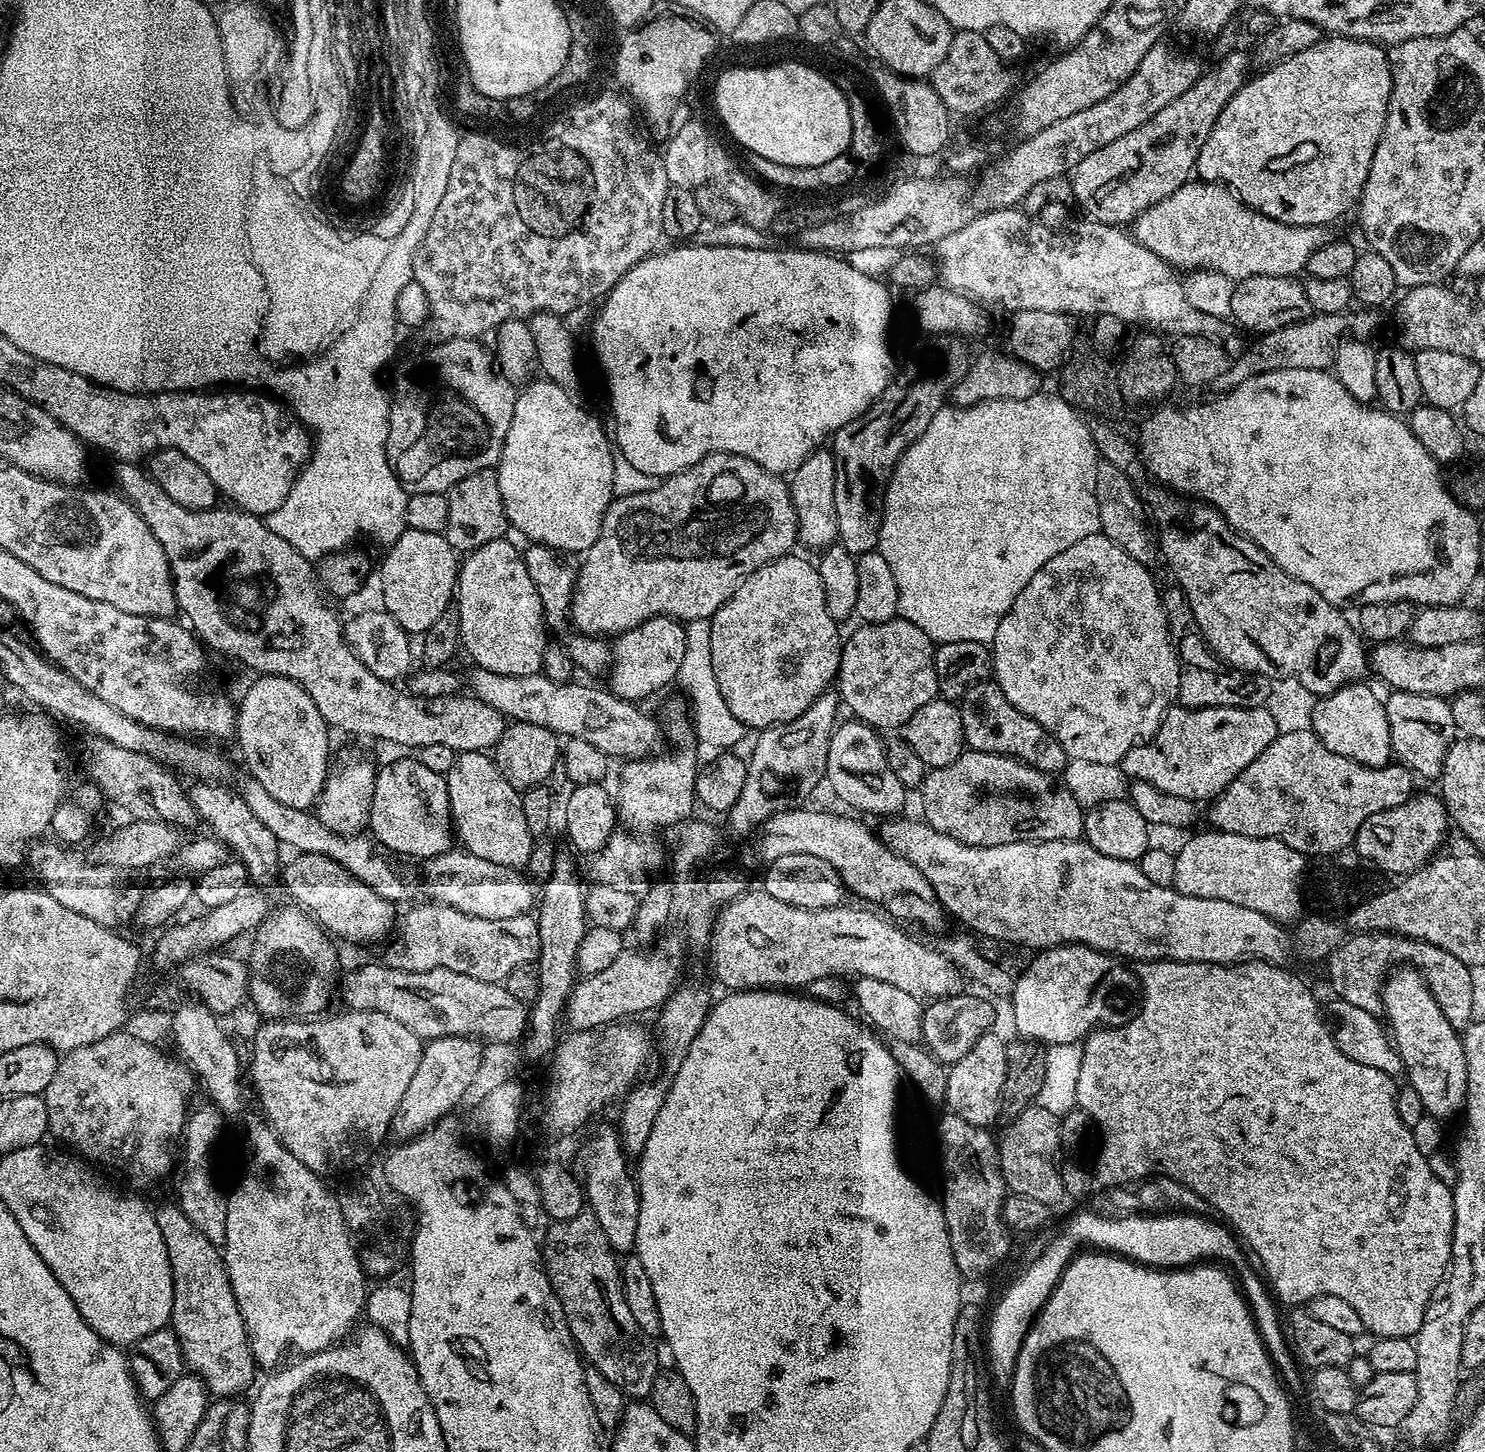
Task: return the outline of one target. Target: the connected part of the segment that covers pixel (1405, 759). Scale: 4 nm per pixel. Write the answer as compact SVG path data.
M1392 690L1387 694L1384 709L1390 726L1393 757L1417 777L1435 781L1442 774L1450 746L1458 739L1451 703L1443 696L1427 696L1425 692L1410 694Z

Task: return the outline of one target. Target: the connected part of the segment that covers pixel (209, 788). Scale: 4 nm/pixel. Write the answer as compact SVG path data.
M196 782L196 785L190 788L192 805L196 808L197 817L212 827L209 828L211 835L228 845L235 859L248 871L248 880L256 883L253 885L264 886L260 884L272 884L275 880L277 883L282 872L282 863L279 858L279 843L274 834L270 834L270 830L262 826L258 818L254 818L254 810L246 806L239 791L232 789L231 792L230 789L214 783L218 782Z

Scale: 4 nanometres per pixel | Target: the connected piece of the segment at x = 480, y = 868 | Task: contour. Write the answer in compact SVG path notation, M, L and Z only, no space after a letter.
M465 850L443 852L423 861L424 884L433 901L474 918L505 920L529 915L538 900L533 881L523 871L495 865Z

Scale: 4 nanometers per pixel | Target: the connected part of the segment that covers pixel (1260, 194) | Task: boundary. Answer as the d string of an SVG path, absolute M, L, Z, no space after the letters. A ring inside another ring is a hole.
M1321 38L1317 44L1310 46L1306 50L1302 50L1298 54L1293 56L1283 57L1279 62L1265 67L1261 76L1253 75L1251 78L1245 80L1237 92L1234 94L1234 98L1230 98L1230 102L1226 102L1226 106L1222 110L1222 114L1218 118L1218 122L1214 122L1214 130L1210 130L1210 138L1206 138L1206 146L1202 146L1202 150L1198 154L1196 159L1196 166L1194 169L1195 175L1204 182L1219 182L1232 189L1237 196L1240 197L1243 203L1248 207L1253 208L1255 212L1260 212L1263 216L1269 216L1274 218L1278 222L1283 224L1297 224L1298 226L1310 226L1311 224L1322 224L1325 226L1331 225L1331 220L1336 220L1348 207L1355 205L1360 198L1360 191L1364 189L1364 183L1366 182L1366 174L1370 174L1370 162L1374 158L1374 150L1378 146L1380 141L1380 135L1384 129L1384 123L1386 122L1386 114L1388 113L1388 103L1390 102L1390 94L1392 93L1392 65L1390 63L1390 56L1387 51L1381 45L1370 40L1349 40L1347 38Z

